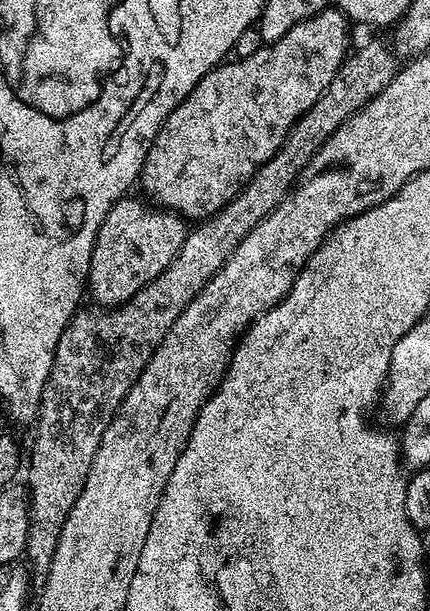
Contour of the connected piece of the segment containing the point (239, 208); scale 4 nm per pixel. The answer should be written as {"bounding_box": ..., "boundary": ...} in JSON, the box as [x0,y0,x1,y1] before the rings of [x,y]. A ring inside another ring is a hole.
{"bounding_box":[24,41,399,580],"boundary":[[[388,41],[385,42],[365,42],[357,51],[354,49],[346,57],[339,72],[335,72],[331,84],[327,84],[323,96],[319,96],[319,100],[315,100],[315,104],[311,104],[311,108],[307,108],[303,116],[299,116],[299,120],[285,137],[275,156],[264,162],[249,177],[247,185],[223,209],[207,219],[198,221],[194,225],[197,227],[194,230],[192,227],[186,233],[180,252],[173,257],[171,264],[167,264],[163,272],[159,272],[155,280],[151,280],[151,284],[135,292],[135,296],[131,296],[119,306],[92,308],[93,310],[78,309],[67,324],[67,328],[63,328],[63,336],[59,336],[47,384],[41,393],[41,404],[37,407],[37,435],[33,438],[33,455],[29,458],[29,531],[24,557],[29,558],[28,569],[34,575],[37,573],[38,579],[43,580],[51,568],[55,550],[59,548],[59,534],[63,532],[63,524],[67,524],[67,512],[75,508],[75,500],[79,500],[79,492],[83,492],[83,484],[87,484],[87,472],[91,472],[91,460],[95,460],[95,452],[99,452],[99,440],[103,432],[107,432],[107,424],[111,424],[121,401],[125,399],[127,392],[151,360],[155,348],[163,340],[171,324],[179,320],[187,304],[195,300],[195,296],[215,277],[219,268],[227,264],[235,248],[239,248],[243,236],[247,236],[251,228],[258,226],[291,193],[307,164],[311,164],[315,152],[319,152],[319,148],[327,144],[329,137],[348,118],[355,116],[355,112],[362,110],[376,94],[387,88],[387,84],[391,84],[399,69],[399,58],[394,47]]]}

